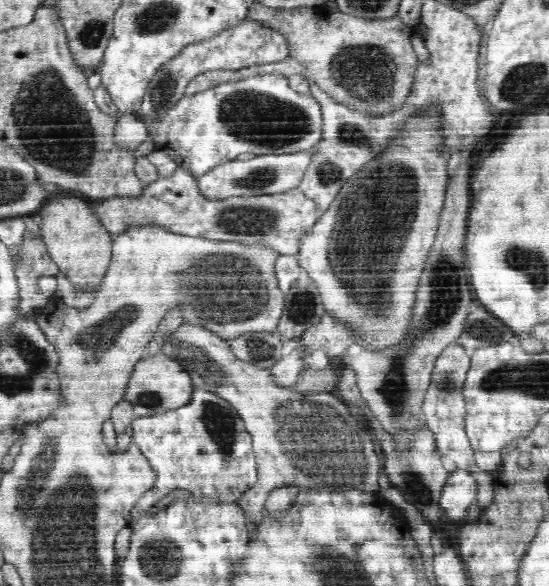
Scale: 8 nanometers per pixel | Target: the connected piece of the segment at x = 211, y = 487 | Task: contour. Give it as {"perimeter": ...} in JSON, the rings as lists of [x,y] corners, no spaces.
{"perimeter":[[[193,389],[190,401],[177,409],[151,417],[135,417],[132,443],[148,458],[156,472],[156,483],[142,494],[130,513],[131,522],[148,512],[171,491],[186,489],[195,498],[211,497],[237,502],[258,480],[252,436],[238,411],[223,397],[209,390]]]}

